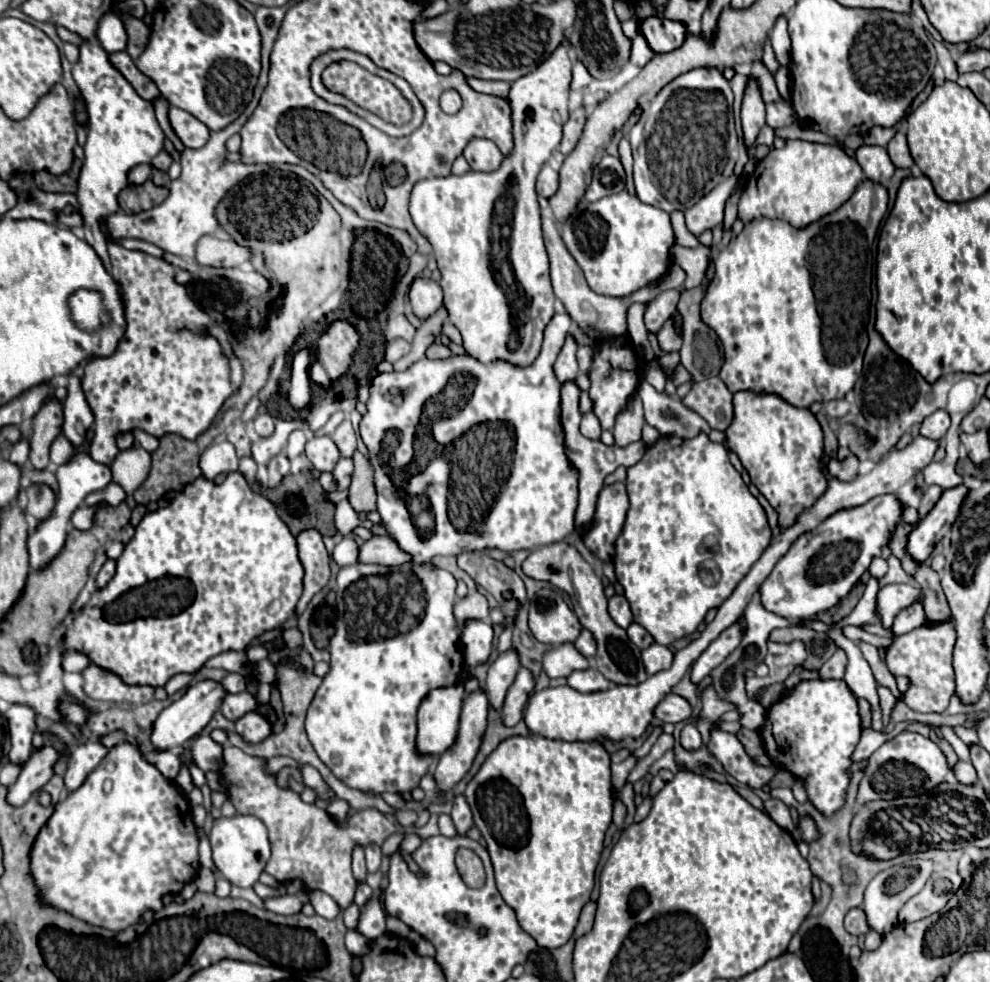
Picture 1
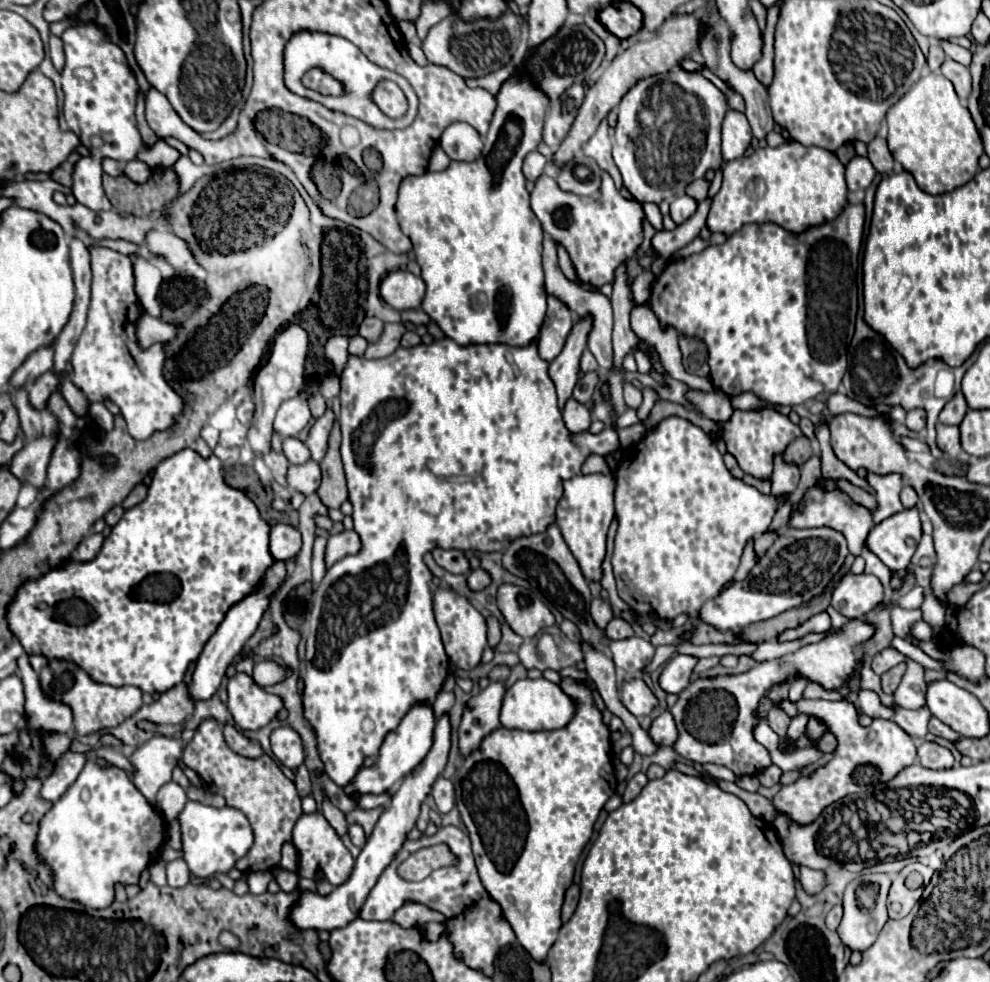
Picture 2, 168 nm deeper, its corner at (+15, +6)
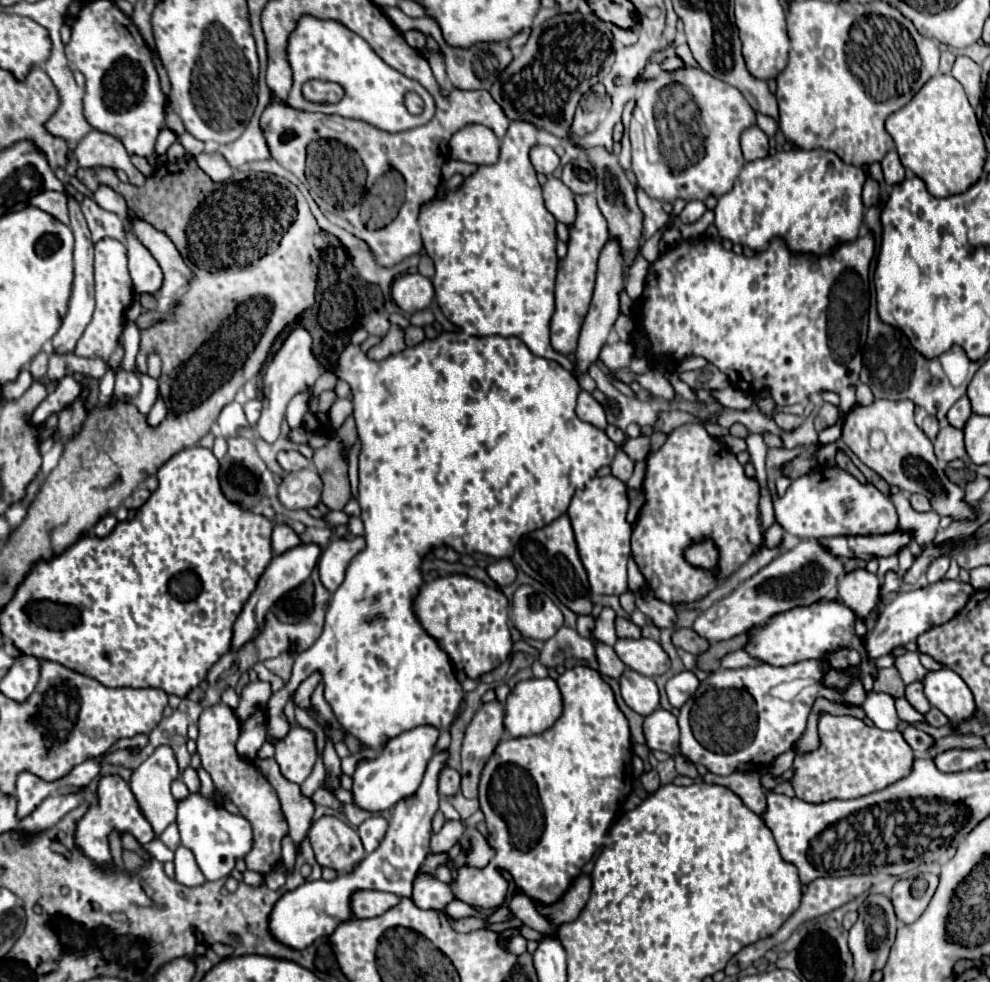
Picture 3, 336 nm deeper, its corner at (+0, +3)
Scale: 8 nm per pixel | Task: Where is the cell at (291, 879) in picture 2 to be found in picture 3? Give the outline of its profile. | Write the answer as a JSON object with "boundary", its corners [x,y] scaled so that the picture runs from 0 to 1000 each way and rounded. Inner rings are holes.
{"boundary":[[[292,850],[286,852],[286,858],[284,858],[284,869],[286,869],[286,879],[288,879],[288,885],[294,887],[296,885],[296,877],[298,877],[298,860],[294,858]]]}

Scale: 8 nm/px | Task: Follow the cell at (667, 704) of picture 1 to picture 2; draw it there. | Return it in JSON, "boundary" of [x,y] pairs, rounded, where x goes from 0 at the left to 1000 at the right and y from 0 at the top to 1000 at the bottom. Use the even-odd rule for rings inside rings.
{"boundary":[[[638,690],[638,692],[628,695],[628,699],[626,699],[626,711],[628,711],[630,719],[642,731],[653,729],[661,721],[665,721],[665,711],[661,709],[661,705],[653,699],[653,695],[648,690]]]}

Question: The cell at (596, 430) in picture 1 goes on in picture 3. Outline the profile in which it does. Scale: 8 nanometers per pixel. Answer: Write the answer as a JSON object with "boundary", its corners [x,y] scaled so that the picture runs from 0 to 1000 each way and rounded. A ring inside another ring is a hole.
{"boundary":[[[587,398],[585,400],[585,406],[583,406],[583,425],[591,431],[597,431],[605,437],[611,437],[613,435],[613,425],[611,425],[611,416],[607,410],[603,410],[597,400],[593,398]]]}

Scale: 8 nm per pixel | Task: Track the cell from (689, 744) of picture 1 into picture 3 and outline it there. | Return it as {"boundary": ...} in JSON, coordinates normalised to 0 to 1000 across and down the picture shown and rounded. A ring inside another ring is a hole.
{"boundary":[[[666,720],[654,728],[649,734],[649,746],[658,765],[666,763],[676,769],[686,767],[686,738],[678,724]]]}

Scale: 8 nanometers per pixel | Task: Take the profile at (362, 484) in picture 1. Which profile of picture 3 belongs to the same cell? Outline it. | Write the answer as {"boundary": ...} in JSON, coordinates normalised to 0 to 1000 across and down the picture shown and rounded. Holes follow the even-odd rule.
{"boundary":[[[351,425],[351,429],[342,435],[340,443],[330,449],[328,455],[320,457],[316,463],[318,480],[326,490],[324,512],[334,520],[344,520],[348,512],[355,508],[353,488],[351,488],[351,461],[361,447],[359,429]]]}

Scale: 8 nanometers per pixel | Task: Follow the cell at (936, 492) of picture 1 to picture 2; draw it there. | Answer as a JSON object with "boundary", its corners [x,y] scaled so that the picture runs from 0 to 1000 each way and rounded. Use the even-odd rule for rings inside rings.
{"boundary":[[[913,493],[913,497],[911,497],[911,503],[909,503],[909,509],[911,509],[913,517],[923,517],[923,515],[927,513],[925,499],[923,499],[919,493]]]}

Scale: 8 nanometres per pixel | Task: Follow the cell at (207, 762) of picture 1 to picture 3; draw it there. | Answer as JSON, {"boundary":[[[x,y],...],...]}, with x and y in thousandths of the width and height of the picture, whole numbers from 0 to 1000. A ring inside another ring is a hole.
{"boundary":[[[163,759],[157,763],[157,767],[142,777],[132,791],[132,805],[140,818],[140,824],[144,826],[144,830],[148,830],[148,836],[153,838],[157,852],[161,852],[169,840],[173,840],[177,836],[177,826],[179,826],[179,816],[173,810],[173,797],[181,793],[181,783],[179,783],[179,775],[177,769],[173,765],[173,761]]]}

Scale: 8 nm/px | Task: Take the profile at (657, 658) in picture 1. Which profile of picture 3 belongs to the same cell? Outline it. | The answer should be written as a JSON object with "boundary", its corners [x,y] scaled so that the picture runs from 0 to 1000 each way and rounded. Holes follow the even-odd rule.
{"boundary":[[[623,651],[619,661],[633,679],[654,689],[670,687],[678,677],[674,665],[660,651]]]}

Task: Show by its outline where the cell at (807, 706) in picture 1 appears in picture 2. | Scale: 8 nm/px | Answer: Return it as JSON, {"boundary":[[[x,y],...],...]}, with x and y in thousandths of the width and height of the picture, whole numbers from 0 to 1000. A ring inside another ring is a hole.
{"boundary":[[[816,729],[816,737],[814,737],[814,749],[818,754],[820,760],[826,760],[828,752],[836,745],[836,739],[832,737],[832,733],[828,733],[826,729]]]}

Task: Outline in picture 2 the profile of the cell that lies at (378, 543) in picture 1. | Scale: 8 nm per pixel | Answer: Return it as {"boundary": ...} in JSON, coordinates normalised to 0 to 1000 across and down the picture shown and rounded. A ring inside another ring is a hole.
{"boundary":[[[347,540],[343,544],[337,544],[331,548],[329,558],[329,576],[335,576],[337,572],[345,570],[347,566],[364,562],[364,546],[358,540]]]}

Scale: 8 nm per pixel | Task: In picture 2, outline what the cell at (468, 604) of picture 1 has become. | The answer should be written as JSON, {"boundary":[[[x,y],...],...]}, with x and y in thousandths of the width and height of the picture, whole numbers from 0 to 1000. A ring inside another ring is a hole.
{"boundary":[[[477,580],[475,585],[473,585],[473,599],[477,601],[477,603],[483,603],[483,601],[487,601],[487,599],[491,599],[495,595],[495,587],[489,582],[489,580]]]}

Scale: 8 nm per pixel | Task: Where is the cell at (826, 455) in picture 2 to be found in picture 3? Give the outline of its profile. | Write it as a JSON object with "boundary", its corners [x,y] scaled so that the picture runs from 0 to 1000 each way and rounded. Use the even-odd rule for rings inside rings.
{"boundary":[[[847,429],[847,433],[841,433],[841,435],[833,437],[833,439],[829,439],[829,441],[827,441],[827,447],[825,447],[825,451],[827,451],[827,453],[841,451],[841,449],[845,449],[847,445],[849,445],[849,429]]]}

